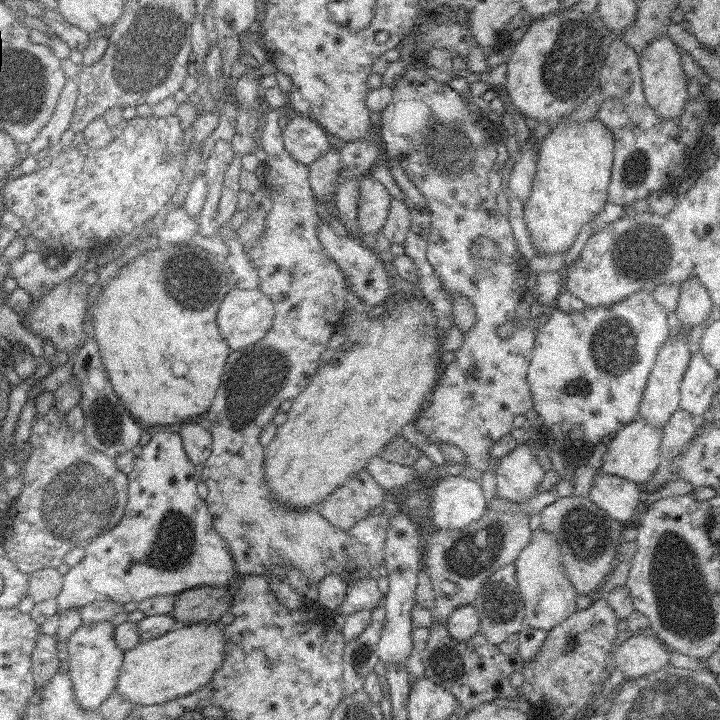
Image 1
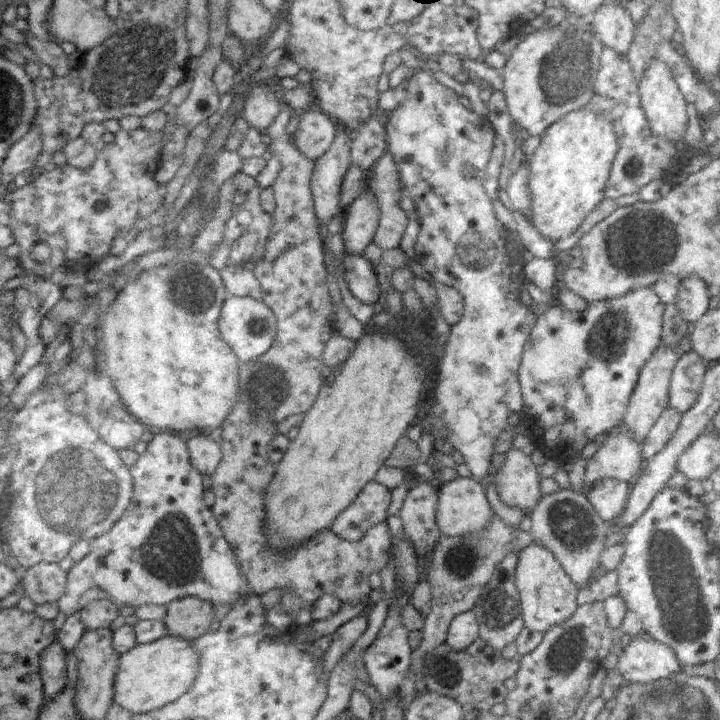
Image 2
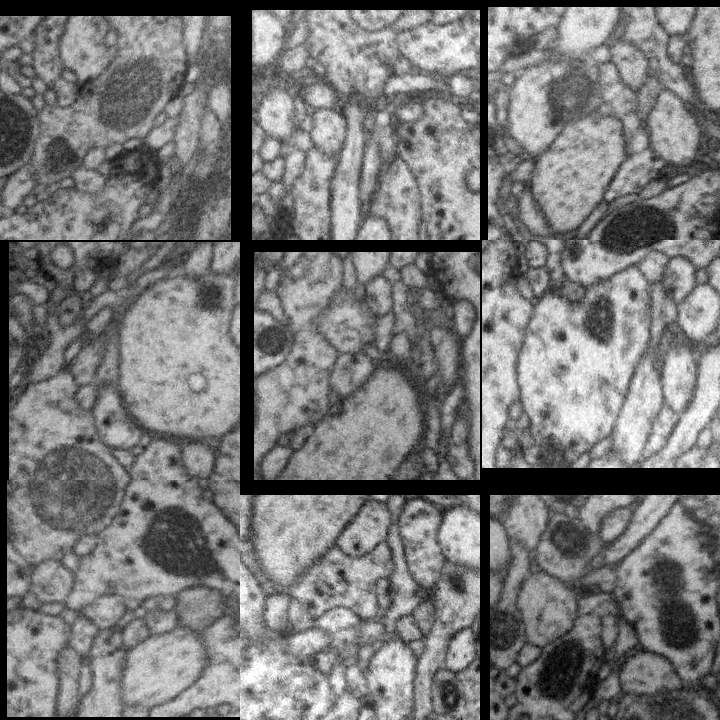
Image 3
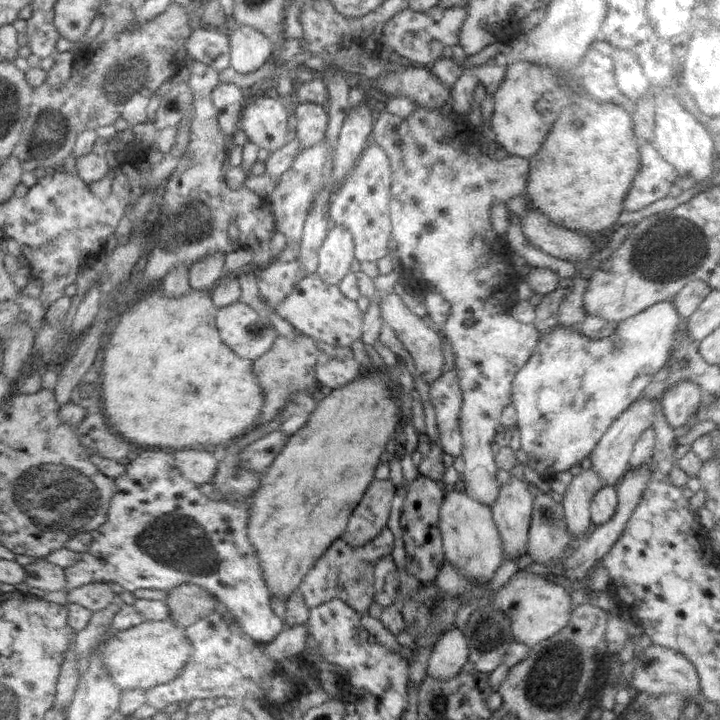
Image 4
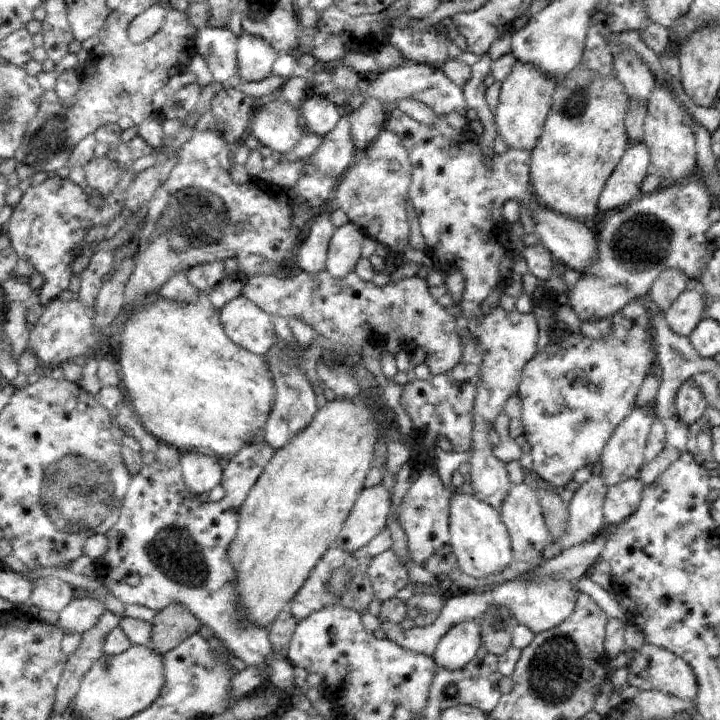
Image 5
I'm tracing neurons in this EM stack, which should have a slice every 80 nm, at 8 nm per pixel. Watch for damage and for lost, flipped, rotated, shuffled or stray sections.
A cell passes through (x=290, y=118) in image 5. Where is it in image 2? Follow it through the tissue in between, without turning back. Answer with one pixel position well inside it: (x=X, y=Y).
(x=261, y=109)

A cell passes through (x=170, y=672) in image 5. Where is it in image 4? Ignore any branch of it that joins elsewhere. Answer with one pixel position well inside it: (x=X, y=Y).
(x=230, y=662)

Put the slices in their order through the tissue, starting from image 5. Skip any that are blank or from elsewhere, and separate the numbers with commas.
5, 4, 3, 2, 1

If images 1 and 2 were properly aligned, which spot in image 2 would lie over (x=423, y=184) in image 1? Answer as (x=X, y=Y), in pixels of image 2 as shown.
(x=418, y=185)

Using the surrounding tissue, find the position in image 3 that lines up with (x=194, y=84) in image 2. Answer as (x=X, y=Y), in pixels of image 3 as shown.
(x=189, y=96)

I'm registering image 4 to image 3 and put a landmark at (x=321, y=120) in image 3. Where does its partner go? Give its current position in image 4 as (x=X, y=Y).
(x=304, y=119)

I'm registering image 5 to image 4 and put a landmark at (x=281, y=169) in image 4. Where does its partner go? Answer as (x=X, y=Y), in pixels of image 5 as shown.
(x=289, y=163)

